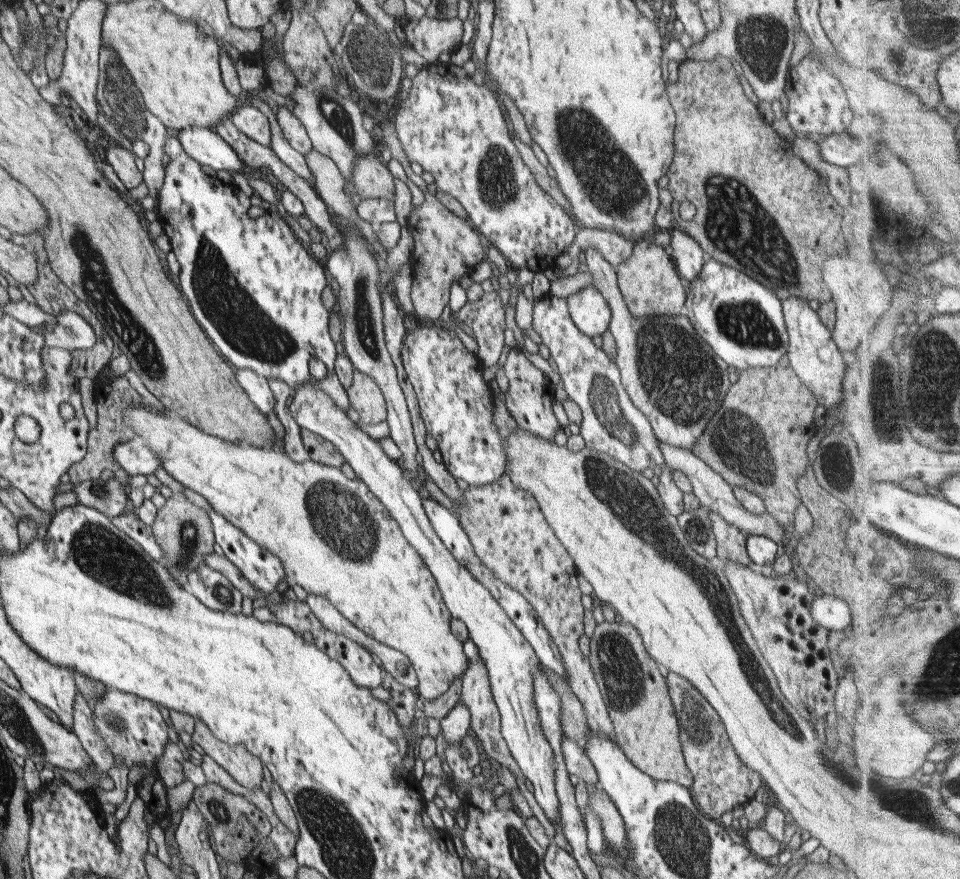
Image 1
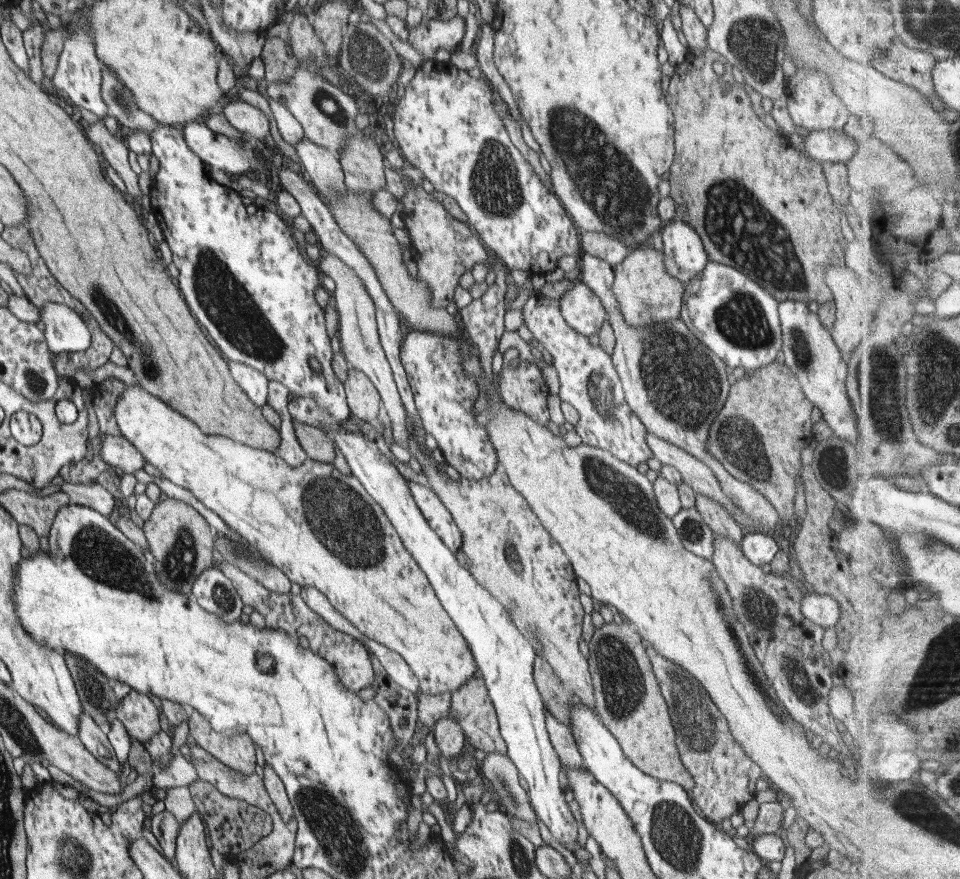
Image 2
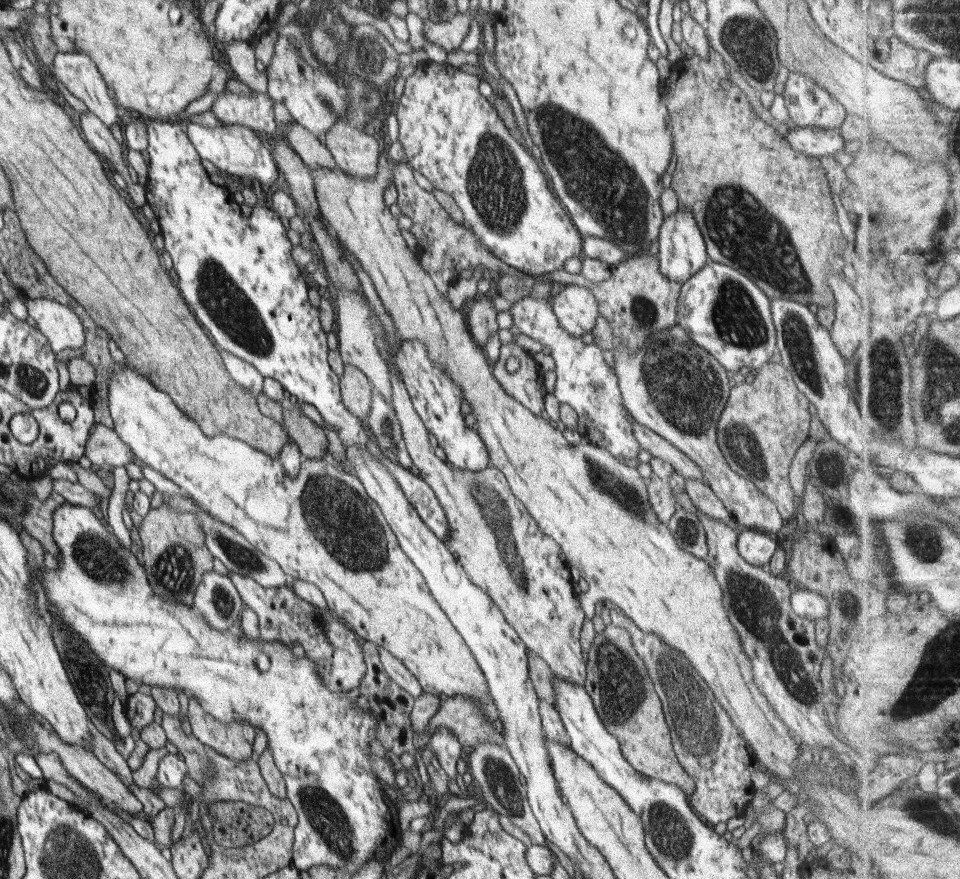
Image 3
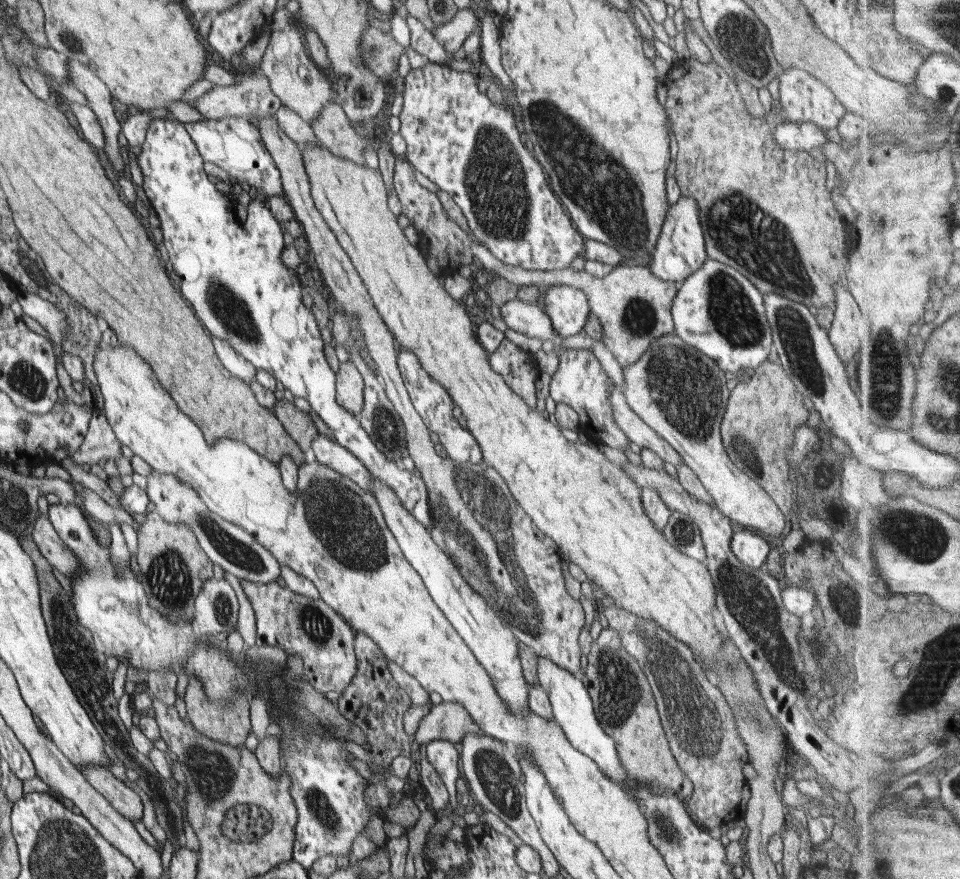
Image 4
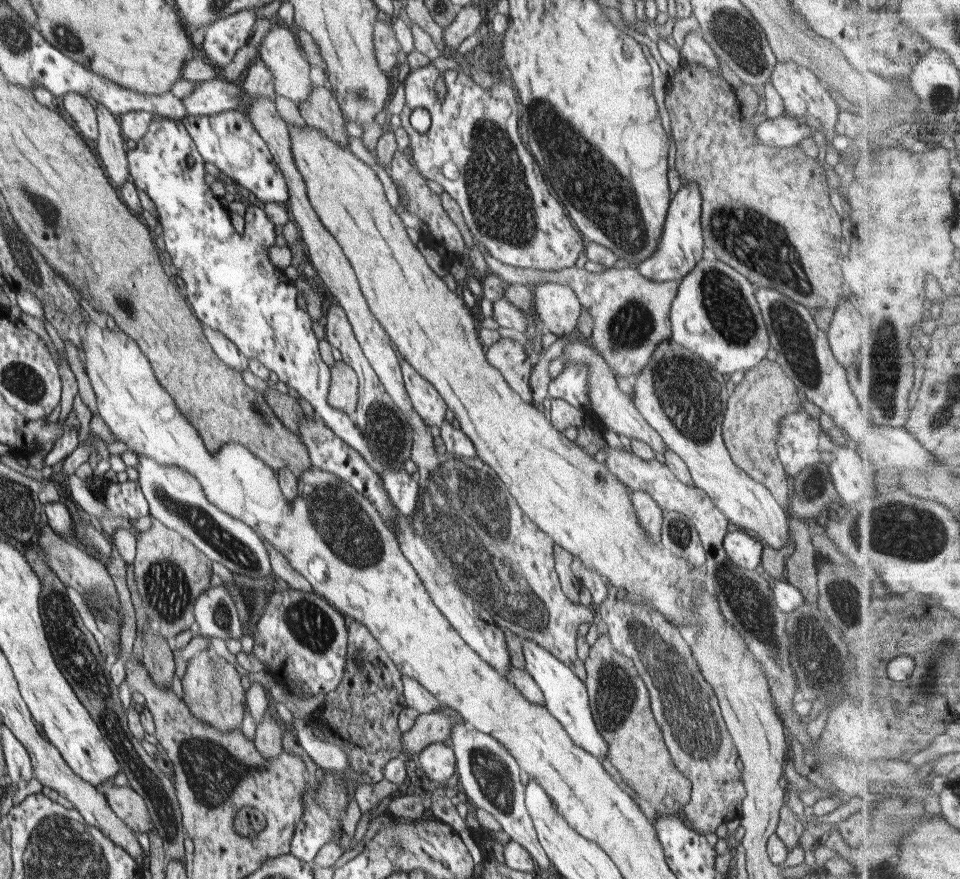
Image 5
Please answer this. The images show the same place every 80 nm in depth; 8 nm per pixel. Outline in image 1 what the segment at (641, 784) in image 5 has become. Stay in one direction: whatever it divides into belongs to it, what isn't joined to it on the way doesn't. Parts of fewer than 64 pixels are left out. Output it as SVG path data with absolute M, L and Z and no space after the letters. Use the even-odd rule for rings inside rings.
M624 621L597 623L590 643L589 661L606 703L608 718L615 726L616 742L630 762L654 780L670 781L690 787L693 774L687 767L679 737L678 717L669 695L667 678L655 660L647 653L640 633Z

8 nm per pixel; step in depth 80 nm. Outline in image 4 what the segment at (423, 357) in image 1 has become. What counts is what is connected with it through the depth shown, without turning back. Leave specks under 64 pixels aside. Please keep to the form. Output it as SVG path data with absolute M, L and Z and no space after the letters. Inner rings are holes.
M408 349L399 350L397 354L397 365L399 366L405 387L409 392L412 404L416 412L422 417L424 425L428 430L435 432L440 439L440 444L444 447L447 457L459 464L472 463L472 465L482 464L482 452L474 436L466 428L462 428L458 420L454 417L454 401L447 393L446 388L442 386L434 377L423 369L421 362L414 353Z

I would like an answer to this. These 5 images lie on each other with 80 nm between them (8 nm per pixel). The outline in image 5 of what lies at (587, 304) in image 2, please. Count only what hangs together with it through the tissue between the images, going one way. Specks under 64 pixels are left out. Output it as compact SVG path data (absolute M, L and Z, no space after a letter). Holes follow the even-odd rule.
M547 280L535 284L533 290L533 308L545 332L552 332L558 337L571 334L582 312L582 303L574 290Z

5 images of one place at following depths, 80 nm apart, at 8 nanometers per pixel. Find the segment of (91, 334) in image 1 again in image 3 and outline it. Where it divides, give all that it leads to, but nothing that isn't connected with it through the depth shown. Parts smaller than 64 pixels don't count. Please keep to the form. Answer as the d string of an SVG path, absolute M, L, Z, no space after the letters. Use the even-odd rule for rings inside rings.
M21 296L28 307L28 314L37 322L36 326L48 339L55 354L66 348L84 346L86 336L82 321L72 308L44 298Z

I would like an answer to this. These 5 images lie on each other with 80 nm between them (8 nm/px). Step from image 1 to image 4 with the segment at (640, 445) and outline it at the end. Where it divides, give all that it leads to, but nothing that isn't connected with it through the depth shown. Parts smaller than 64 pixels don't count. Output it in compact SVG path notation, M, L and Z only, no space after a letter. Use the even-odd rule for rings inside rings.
M512 299L500 307L502 319L508 328L522 332L527 337L539 337L555 344L562 342L562 337L555 331L549 316L540 302L526 302ZM560 349L557 354L559 365L557 371L551 376L549 384L549 396L556 403L562 402L573 408L579 414L580 429L588 438L592 438L596 444L615 448L622 451L622 448L630 447L630 440L616 426L614 415L609 401L609 390L614 385L612 379L598 361L598 358L590 350Z

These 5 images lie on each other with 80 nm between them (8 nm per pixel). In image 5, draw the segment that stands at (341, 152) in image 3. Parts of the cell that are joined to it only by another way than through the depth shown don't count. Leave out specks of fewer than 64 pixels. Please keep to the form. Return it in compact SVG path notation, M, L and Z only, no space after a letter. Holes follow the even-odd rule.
M312 83L310 97L297 106L307 126L321 130L336 144L348 147L348 131L346 118L336 100L336 95L328 85L319 86Z

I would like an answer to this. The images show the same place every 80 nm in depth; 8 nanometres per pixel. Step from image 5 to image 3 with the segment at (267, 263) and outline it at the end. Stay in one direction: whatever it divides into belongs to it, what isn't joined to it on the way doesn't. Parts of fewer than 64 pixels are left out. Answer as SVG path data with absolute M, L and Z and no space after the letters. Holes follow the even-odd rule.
M149 120L147 125L149 140L148 156L150 168L144 187L147 203L159 222L165 249L173 260L173 268L178 274L178 290L195 314L200 326L207 331L218 348L249 362L265 378L273 378L289 392L293 399L307 402L316 407L322 418L338 429L338 437L344 448L368 449L370 456L378 460L386 470L401 484L402 492L410 506L416 510L430 530L441 540L451 534L448 517L438 504L430 486L416 476L414 470L406 470L400 464L392 463L384 456L376 444L371 442L362 427L362 419L352 414L343 403L339 388L339 376L328 362L329 349L326 332L320 323L318 307L312 306L308 299L309 284L303 268L292 257L292 244L288 239L287 223L271 208L252 207L250 218L240 214L238 206L232 206L230 189L210 181L201 163L201 156L187 137L182 126L172 120Z

